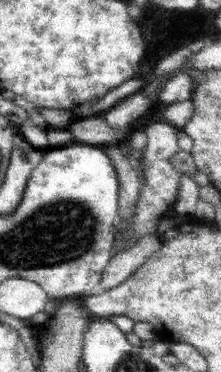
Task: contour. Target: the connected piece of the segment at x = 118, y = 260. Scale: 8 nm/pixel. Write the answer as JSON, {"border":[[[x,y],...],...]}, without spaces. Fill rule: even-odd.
{"border":[[[158,234],[142,237],[138,244],[123,253],[114,253],[100,279],[102,291],[109,291],[137,273],[147,259],[164,244]]]}

